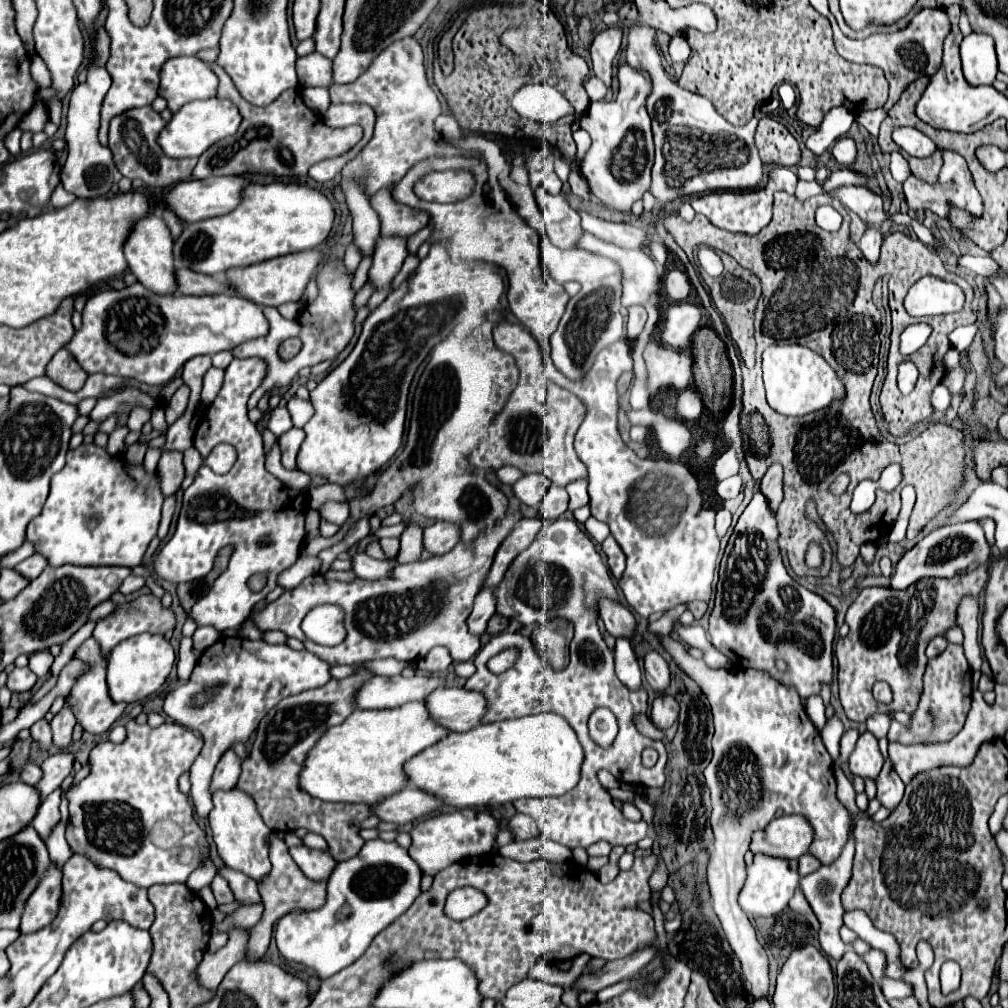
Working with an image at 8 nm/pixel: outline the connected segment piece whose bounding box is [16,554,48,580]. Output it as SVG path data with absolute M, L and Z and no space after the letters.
M32 554L32 556L26 558L24 562L20 562L20 564L16 566L16 570L20 570L22 574L26 574L26 578L34 580L34 578L42 572L44 566L48 566L48 560L46 560L42 554Z

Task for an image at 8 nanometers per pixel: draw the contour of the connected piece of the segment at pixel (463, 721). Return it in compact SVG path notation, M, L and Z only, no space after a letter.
M436 688L424 700L428 714L440 726L450 732L466 732L480 726L480 716L484 716L484 696L478 692L468 692L466 688Z

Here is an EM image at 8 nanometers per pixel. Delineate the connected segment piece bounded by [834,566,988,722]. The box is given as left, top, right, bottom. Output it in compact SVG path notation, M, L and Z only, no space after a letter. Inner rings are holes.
M978 566L964 576L954 578L922 578L910 584L906 590L888 590L888 588L864 588L854 604L846 612L846 624L850 626L850 634L836 642L836 660L838 660L838 688L840 688L840 702L846 716L854 722L866 720L872 714L892 714L892 712L908 712L912 714L918 708L920 694L922 694L922 676L926 668L926 646L934 636L944 636L944 630L956 626L956 600L966 596L968 592L982 592L984 582L988 580L988 568ZM884 680L890 684L894 702L880 704L872 696L874 682Z

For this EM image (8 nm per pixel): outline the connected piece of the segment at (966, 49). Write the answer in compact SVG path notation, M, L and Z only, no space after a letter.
M970 34L960 44L962 74L968 84L982 86L992 84L998 72L996 50L992 38L986 34Z

